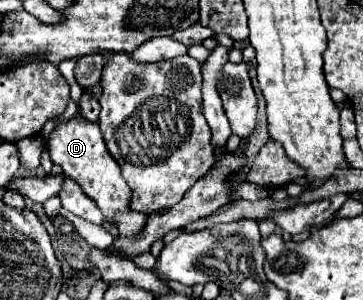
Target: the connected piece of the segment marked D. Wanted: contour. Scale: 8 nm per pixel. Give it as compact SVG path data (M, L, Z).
M73 117L67 125L59 125L49 141L47 141L47 149L51 153L51 161L61 165L63 173L67 177L71 177L87 197L91 197L97 207L103 211L105 219L109 223L115 223L113 215L119 213L129 213L129 201L131 201L131 189L125 183L125 179L121 177L121 169L117 165L117 161L109 155L101 131L95 123L85 123L83 117Z

